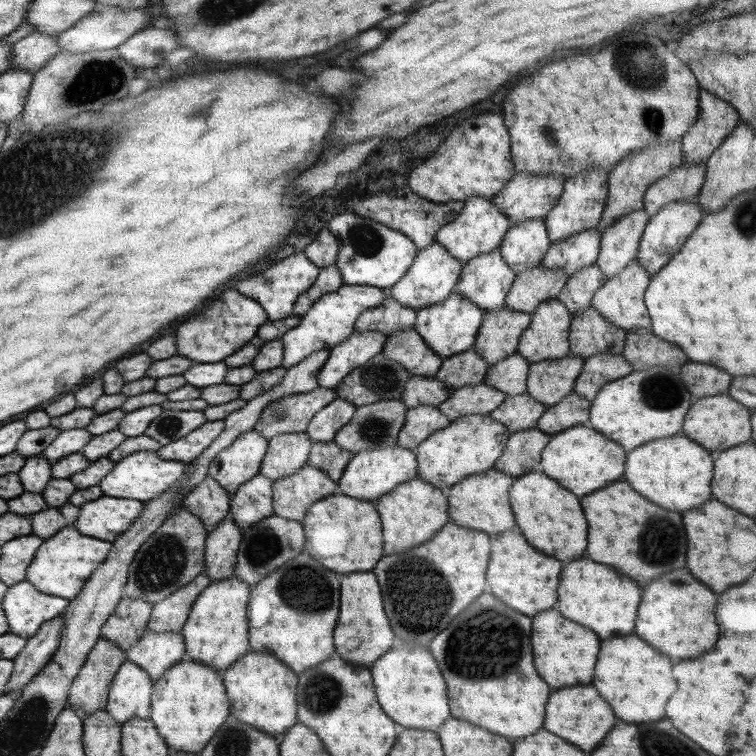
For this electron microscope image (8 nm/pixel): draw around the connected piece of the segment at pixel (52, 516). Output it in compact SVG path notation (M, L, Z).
M65 503L63 506L57 508L49 508L42 512L37 512L28 516L31 535L41 538L41 540L47 540L50 536L53 536L57 530L65 526L73 526L78 516L78 508Z

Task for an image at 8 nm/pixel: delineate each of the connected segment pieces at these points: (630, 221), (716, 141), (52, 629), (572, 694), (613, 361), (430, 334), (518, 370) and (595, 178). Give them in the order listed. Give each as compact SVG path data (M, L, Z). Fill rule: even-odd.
M642 208L620 216L603 230L594 264L603 273L604 280L619 273L629 261L636 258L639 240L647 221L647 213Z
M699 89L699 113L681 137L682 163L703 163L740 120L735 108L723 99Z
M61 616L43 622L37 632L27 639L25 646L13 660L13 672L5 683L5 694L19 690L32 676L35 676L50 660L59 646L63 629Z
M573 686L573 688L557 689L547 700L545 706L545 722L543 728L569 744L575 744L579 750L591 750L597 748L597 744L603 740L603 736L613 728L615 716L611 708L597 696L595 688L591 686Z
M595 353L583 361L572 392L591 402L603 385L627 376L631 371L631 365L621 355Z
M453 290L447 299L417 309L413 329L419 333L425 345L443 360L453 354L471 349L481 324L483 311L465 299L461 293Z
M511 353L488 367L483 384L505 393L507 397L525 393L529 365L519 353Z
M583 169L572 177L567 177L563 183L563 190L555 206L545 215L544 225L549 242L566 239L581 231L597 226L605 208L607 196L607 173L603 169Z

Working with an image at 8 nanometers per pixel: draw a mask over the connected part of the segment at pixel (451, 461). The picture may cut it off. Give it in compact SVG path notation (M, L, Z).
M467 415L450 423L445 428L431 433L413 450L416 457L416 477L444 491L467 476L492 469L509 438L505 425L489 415Z

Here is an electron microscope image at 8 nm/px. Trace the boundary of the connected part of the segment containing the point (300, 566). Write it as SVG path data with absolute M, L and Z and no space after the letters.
M305 552L291 557L277 570L267 573L250 588L248 596L246 617L249 650L279 659L296 675L329 659L335 654L332 632L339 612L339 588L339 575L323 568Z

